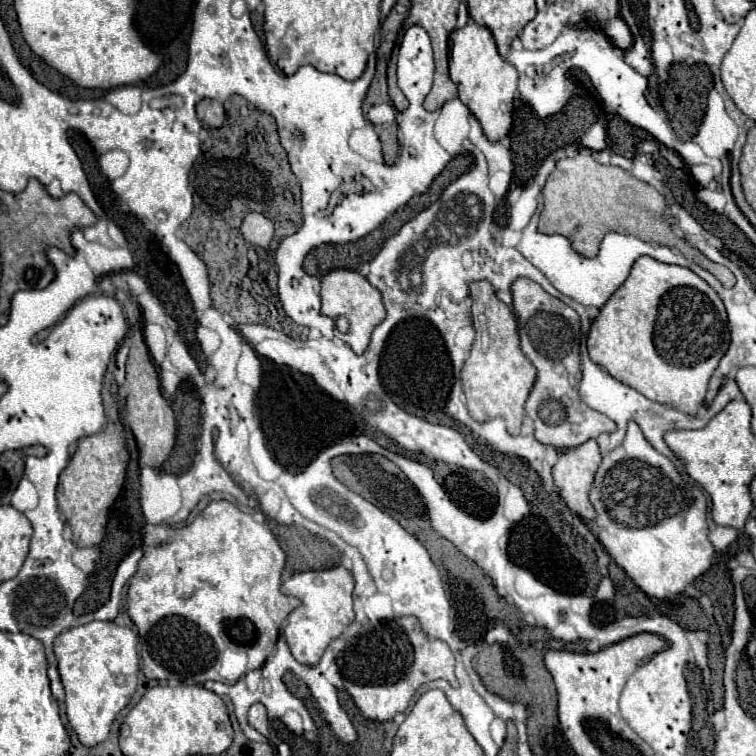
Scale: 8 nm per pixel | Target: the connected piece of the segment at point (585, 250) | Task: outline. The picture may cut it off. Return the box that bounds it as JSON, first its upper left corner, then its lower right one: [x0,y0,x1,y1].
[539,151,735,287]

